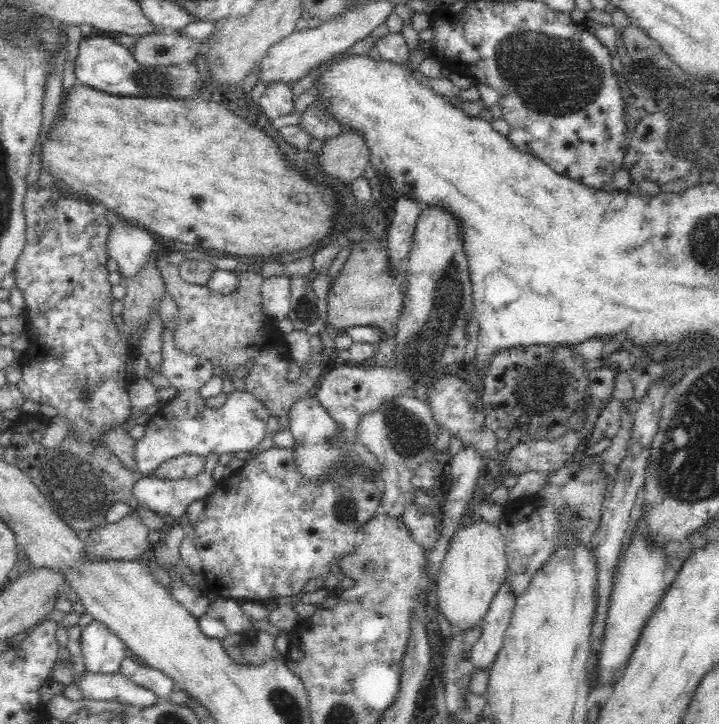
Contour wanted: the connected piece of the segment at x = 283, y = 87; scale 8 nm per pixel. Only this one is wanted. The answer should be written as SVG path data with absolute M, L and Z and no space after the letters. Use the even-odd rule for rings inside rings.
M272 82L272 84L266 85L265 91L259 98L260 108L262 112L270 119L278 118L292 112L294 101L292 101L292 89L290 87L295 83L293 82Z

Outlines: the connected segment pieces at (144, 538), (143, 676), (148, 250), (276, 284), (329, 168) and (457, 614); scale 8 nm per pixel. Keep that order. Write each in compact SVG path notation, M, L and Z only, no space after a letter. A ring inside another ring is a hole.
M134 510L118 522L108 523L84 535L84 557L104 561L136 560L151 547L149 532Z
M125 657L118 672L128 681L152 690L161 700L169 700L172 690L176 687L174 680L167 678L161 670L138 662L135 657Z
M124 218L115 220L109 229L107 249L109 258L116 260L122 282L142 270L156 247L156 240L146 228Z
M269 276L263 278L261 284L261 301L268 318L274 322L289 316L291 311L289 278Z
M351 129L342 132L340 136L326 139L318 157L324 176L342 184L351 184L359 176L362 177L369 165L368 147L361 133Z
M484 515L470 526L463 526L451 538L448 552L444 557L439 575L437 576L437 605L448 622L452 625L453 633L467 631L481 623L488 614L488 607L495 597L496 591L505 581L507 572L507 554L505 551L505 538L502 536L496 522L487 519Z

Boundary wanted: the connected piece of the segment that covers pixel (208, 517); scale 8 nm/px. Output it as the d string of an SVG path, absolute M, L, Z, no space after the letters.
M272 445L270 449L257 454L253 459L251 457L249 459L245 460L243 467L233 470L229 476L224 477L220 482L216 482L214 490L204 500L204 508L194 523L191 536L201 558L201 575L208 583L207 587L219 594L218 596L238 599L240 602L266 602L278 596L297 595L312 578L327 577L330 572L330 564L332 564L334 558L341 558L354 552L360 535L360 527L365 525L379 509L381 483L377 485L369 482L359 468L354 468L354 474L350 474L348 478L344 478L340 482L316 482L316 484L315 482L307 482L297 470L292 449L278 447L277 445Z

